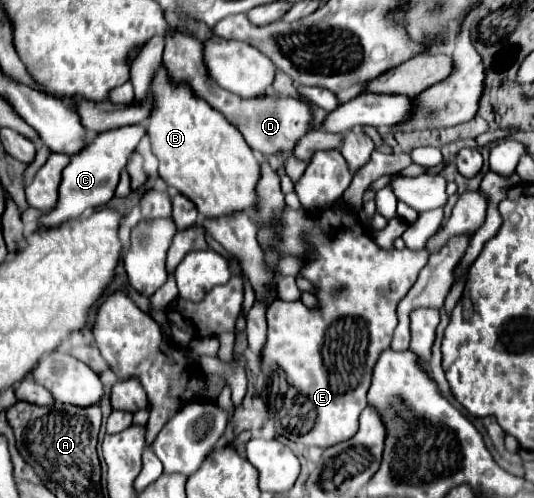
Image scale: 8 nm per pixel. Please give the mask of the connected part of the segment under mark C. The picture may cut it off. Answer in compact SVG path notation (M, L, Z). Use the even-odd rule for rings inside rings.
M124 126L116 130L106 130L98 134L92 142L88 142L80 152L70 156L70 164L62 172L62 182L58 190L58 202L52 210L40 216L38 228L56 228L64 222L76 220L82 214L104 206L112 196L120 180L120 172L128 162L128 156L136 150L140 138L144 136L144 128Z

